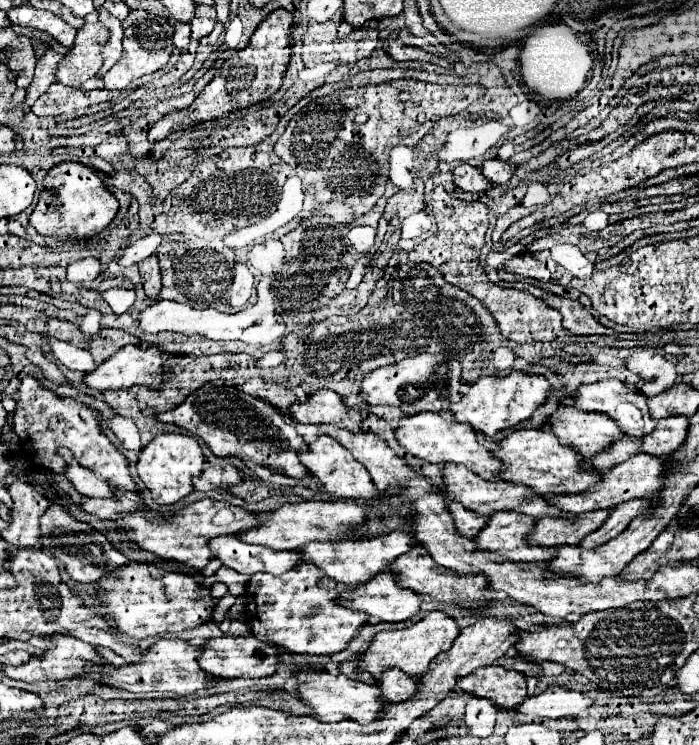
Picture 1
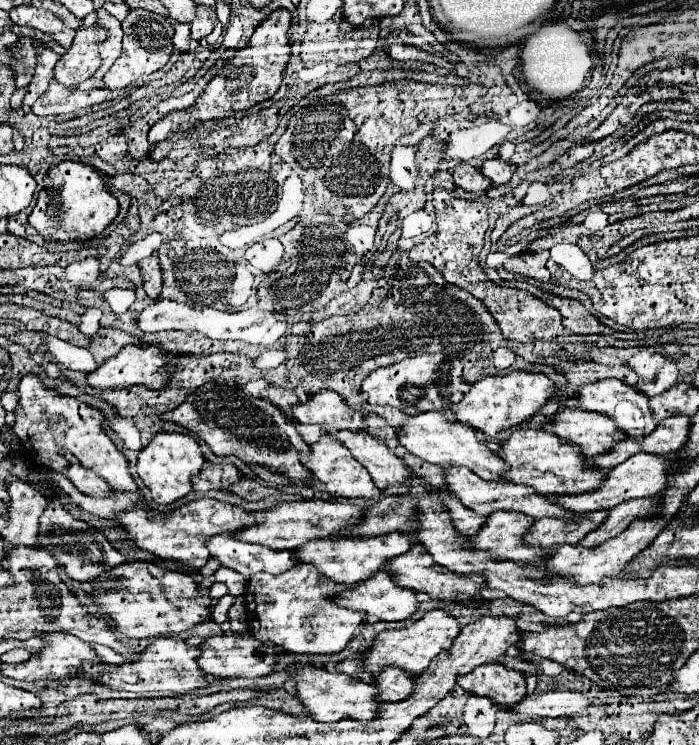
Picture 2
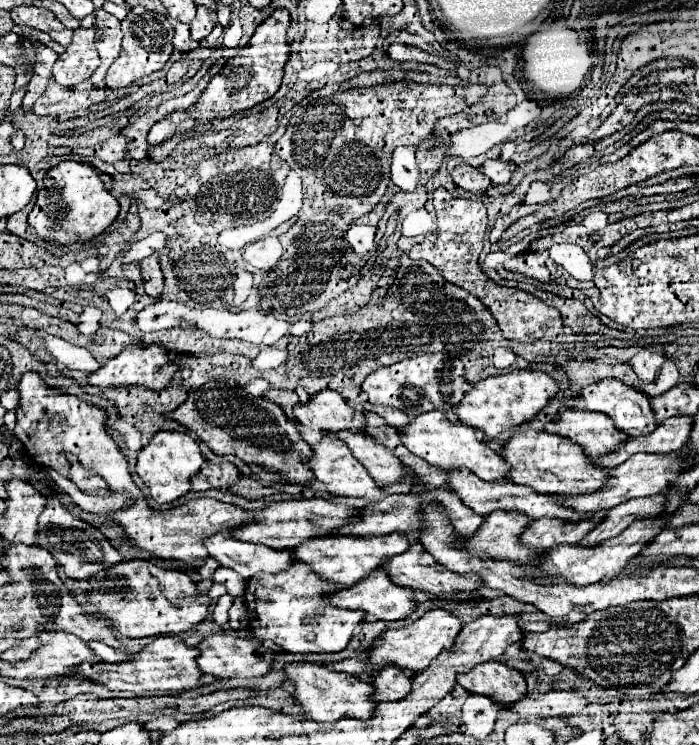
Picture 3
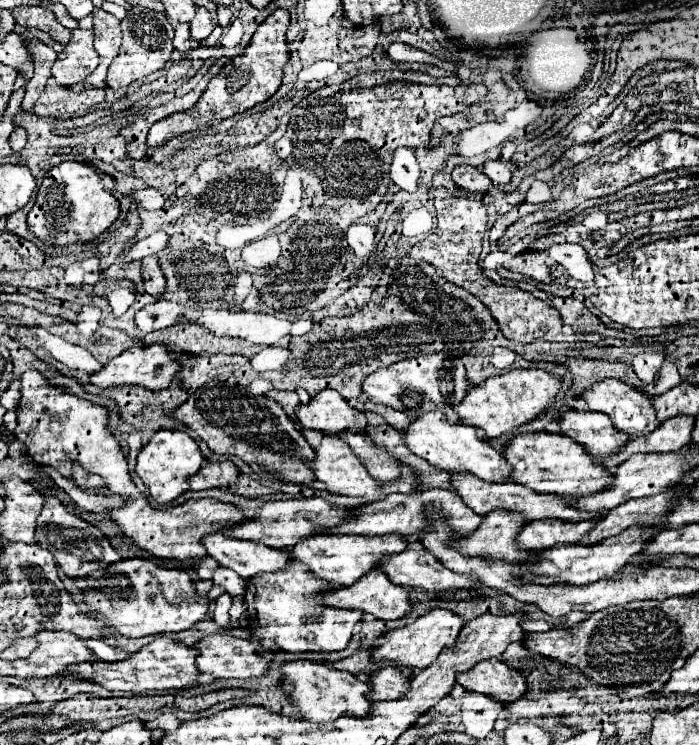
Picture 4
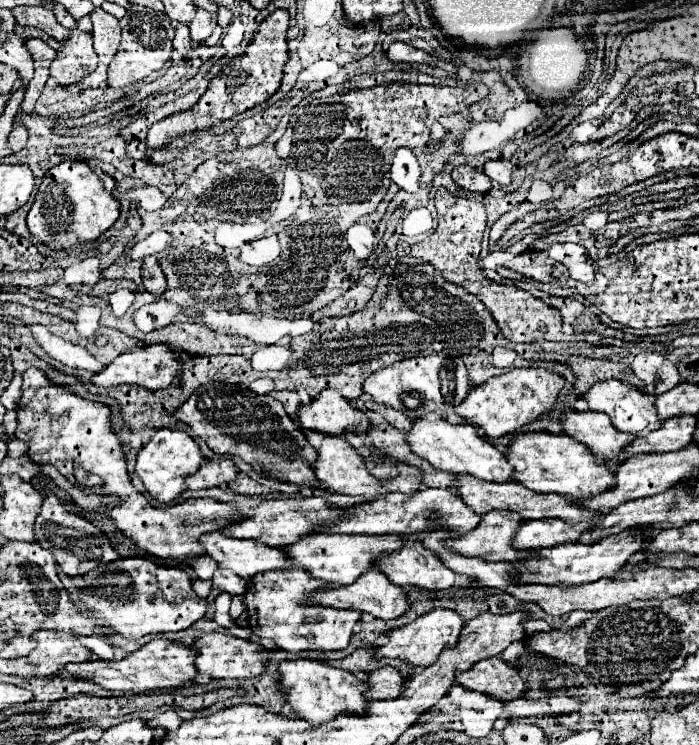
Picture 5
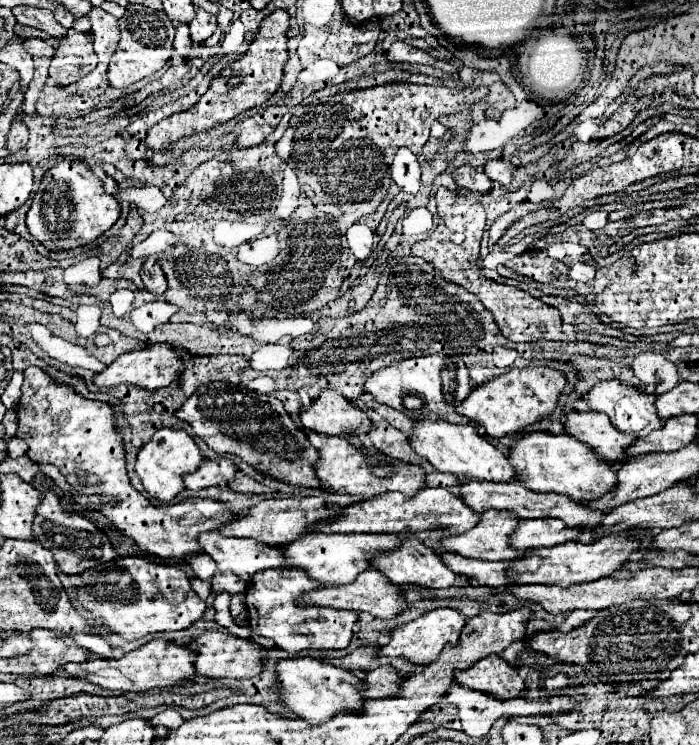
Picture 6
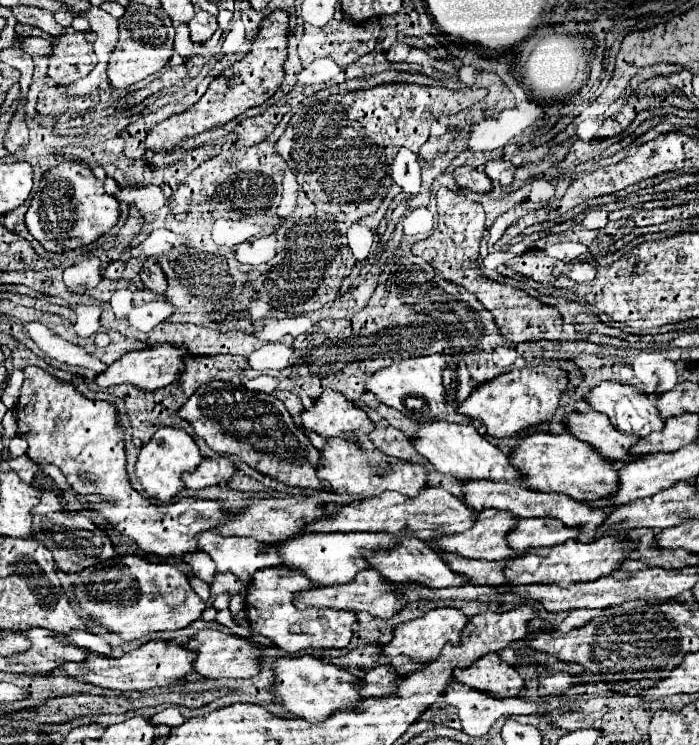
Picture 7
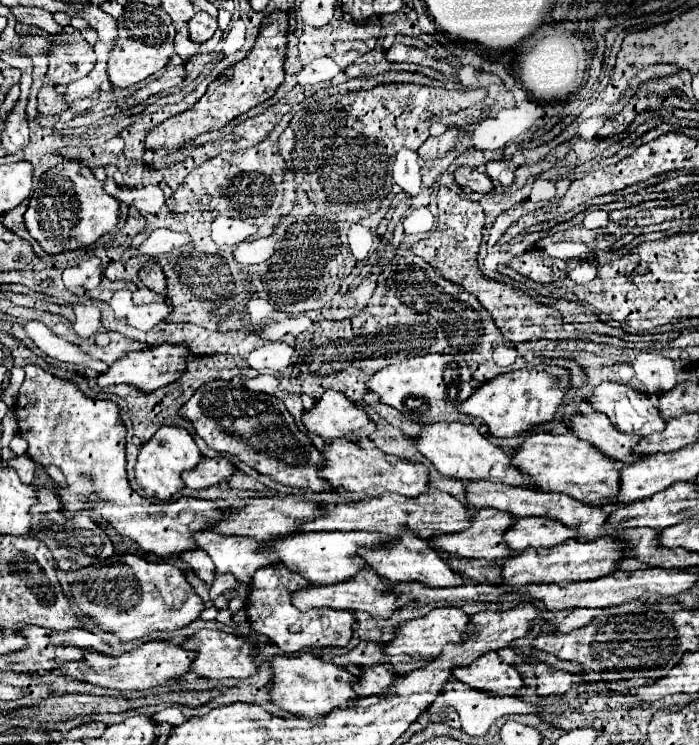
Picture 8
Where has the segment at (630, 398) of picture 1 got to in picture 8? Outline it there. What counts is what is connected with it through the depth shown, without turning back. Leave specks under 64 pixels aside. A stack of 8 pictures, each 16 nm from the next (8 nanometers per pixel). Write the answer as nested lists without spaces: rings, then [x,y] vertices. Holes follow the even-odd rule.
[[[602,382],[600,386],[596,386],[588,398],[588,402],[592,404],[592,408],[596,412],[604,412],[608,414],[610,422],[620,430],[620,432],[632,432],[632,434],[640,434],[640,436],[648,436],[652,432],[660,432],[664,430],[666,422],[660,418],[660,412],[654,404],[654,398],[638,392],[632,386],[626,384],[618,384],[618,382]]]

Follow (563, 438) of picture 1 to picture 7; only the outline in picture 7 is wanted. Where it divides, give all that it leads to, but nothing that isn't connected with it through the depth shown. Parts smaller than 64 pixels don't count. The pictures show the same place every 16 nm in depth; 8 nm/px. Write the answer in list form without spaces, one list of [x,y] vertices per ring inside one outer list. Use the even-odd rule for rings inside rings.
[[[572,412],[566,422],[566,430],[574,434],[578,440],[590,444],[600,456],[608,460],[622,460],[628,462],[634,456],[628,454],[628,448],[632,448],[638,440],[638,436],[628,436],[620,430],[616,430],[608,416],[600,412]]]

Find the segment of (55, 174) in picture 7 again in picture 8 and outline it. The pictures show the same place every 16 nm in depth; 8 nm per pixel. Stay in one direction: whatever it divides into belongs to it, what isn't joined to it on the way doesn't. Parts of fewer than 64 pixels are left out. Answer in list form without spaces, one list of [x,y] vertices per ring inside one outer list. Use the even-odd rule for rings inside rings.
[[[62,162],[42,174],[40,186],[34,192],[24,214],[30,236],[50,254],[76,250],[96,242],[118,224],[118,200],[104,192],[104,186],[92,170],[82,162]]]

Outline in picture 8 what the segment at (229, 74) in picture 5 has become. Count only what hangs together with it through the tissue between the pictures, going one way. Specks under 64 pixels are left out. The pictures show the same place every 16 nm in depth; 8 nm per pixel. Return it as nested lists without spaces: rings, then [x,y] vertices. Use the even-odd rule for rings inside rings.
[[[274,10],[270,16],[266,16],[262,20],[260,26],[260,34],[252,46],[252,50],[248,52],[248,56],[240,62],[236,62],[234,66],[226,68],[206,90],[206,94],[186,112],[176,114],[168,120],[164,120],[162,124],[158,124],[156,128],[152,128],[146,136],[146,148],[166,156],[176,152],[176,148],[190,140],[196,138],[202,132],[210,132],[216,128],[226,126],[228,122],[232,122],[236,116],[244,114],[246,110],[266,102],[276,88],[284,82],[284,60],[286,60],[286,34],[288,34],[288,14],[282,10]]]

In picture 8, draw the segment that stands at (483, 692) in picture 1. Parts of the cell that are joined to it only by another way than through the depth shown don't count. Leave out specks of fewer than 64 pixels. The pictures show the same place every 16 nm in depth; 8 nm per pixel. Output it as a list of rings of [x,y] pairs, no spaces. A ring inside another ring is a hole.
[[[496,652],[480,656],[480,660],[466,668],[454,668],[452,674],[458,682],[474,690],[492,692],[496,696],[518,696],[516,692],[524,686],[516,668],[510,664],[502,664]]]

